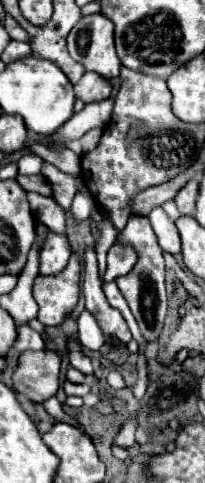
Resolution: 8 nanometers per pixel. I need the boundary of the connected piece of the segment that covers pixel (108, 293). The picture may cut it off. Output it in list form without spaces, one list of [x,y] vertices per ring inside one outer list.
[[[101,278],[101,281],[102,289],[109,304],[112,307],[120,310],[120,312],[122,313],[124,319],[128,324],[133,339],[138,342],[139,351],[145,354],[146,350],[158,350],[158,345],[156,345],[156,347],[154,348],[154,345],[152,343],[146,343],[146,341],[144,340],[143,335],[139,329],[138,323],[135,317],[132,315],[132,312],[130,311],[130,308],[128,307],[128,304],[126,303],[126,300],[118,289],[116,283],[114,281],[106,283],[104,282],[103,278]]]

